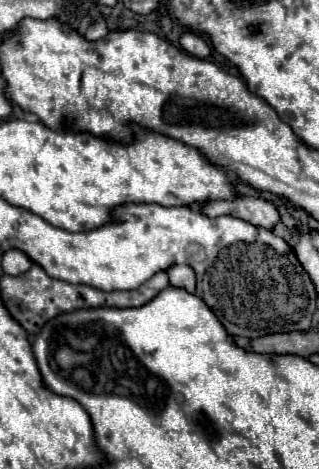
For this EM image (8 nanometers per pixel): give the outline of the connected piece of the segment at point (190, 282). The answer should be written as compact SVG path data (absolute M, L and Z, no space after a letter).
M176 264L168 270L168 276L170 276L170 284L172 286L182 286L186 288L190 294L196 292L196 276L194 276L194 270L186 264Z

